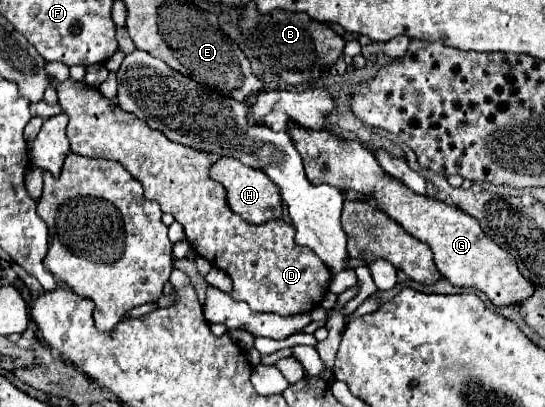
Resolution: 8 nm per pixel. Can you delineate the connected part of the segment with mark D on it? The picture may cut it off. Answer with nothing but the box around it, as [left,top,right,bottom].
[48,76,332,316]

